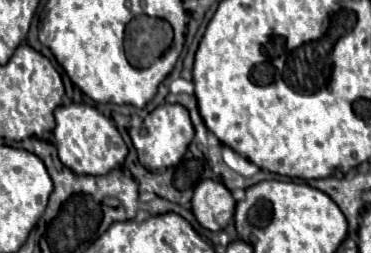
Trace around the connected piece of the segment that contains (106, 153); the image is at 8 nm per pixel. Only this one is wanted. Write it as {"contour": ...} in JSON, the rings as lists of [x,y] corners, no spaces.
{"contour":[[[86,103],[59,105],[55,111],[55,147],[61,163],[73,173],[83,175],[105,175],[125,161],[127,145],[117,131],[115,123],[105,117],[95,106]]]}

